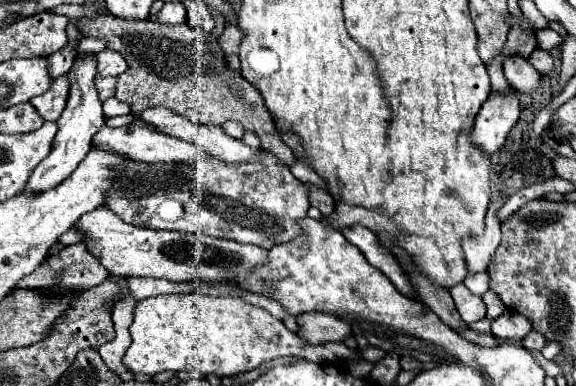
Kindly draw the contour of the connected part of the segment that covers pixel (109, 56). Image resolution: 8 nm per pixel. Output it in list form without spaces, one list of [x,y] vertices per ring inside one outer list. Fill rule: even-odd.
[[[105,49],[101,53],[97,53],[97,73],[107,77],[107,75],[121,75],[127,71],[127,61],[121,57],[121,53],[113,51],[113,49]]]

